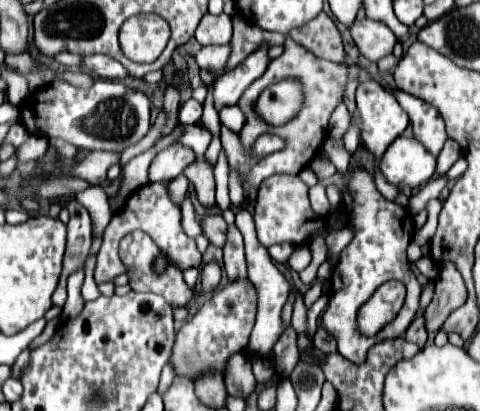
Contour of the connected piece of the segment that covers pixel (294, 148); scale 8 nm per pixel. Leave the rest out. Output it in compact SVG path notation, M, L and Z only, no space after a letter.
M286 37L284 42L284 53L278 57L278 59L272 59L268 69L264 71L264 75L260 79L256 79L252 85L246 87L246 91L242 93L242 97L238 99L238 107L242 109L244 117L246 117L246 123L240 131L240 139L246 147L250 147L260 135L264 133L272 133L272 127L270 125L264 125L264 121L260 121L256 117L256 113L252 113L252 103L256 101L256 97L262 93L264 87L284 79L284 77L298 77L302 79L302 85L304 85L304 95L306 95L306 103L302 107L302 111L298 113L298 117L284 125L282 131L278 133L278 137L282 135L286 139L286 145L282 151L278 153L272 153L268 157L264 157L258 165L252 167L250 171L250 183L254 187L258 187L266 177L270 175L276 175L276 173L290 173L290 175L298 175L318 153L320 145L324 143L326 139L326 131L328 131L328 119L330 119L330 113L334 111L334 107L338 105L338 101L342 99L342 91L346 87L346 77L348 77L348 71L346 71L346 65L340 65L340 63L330 63L326 59L318 59L308 50L303 50L303 47L293 42Z

